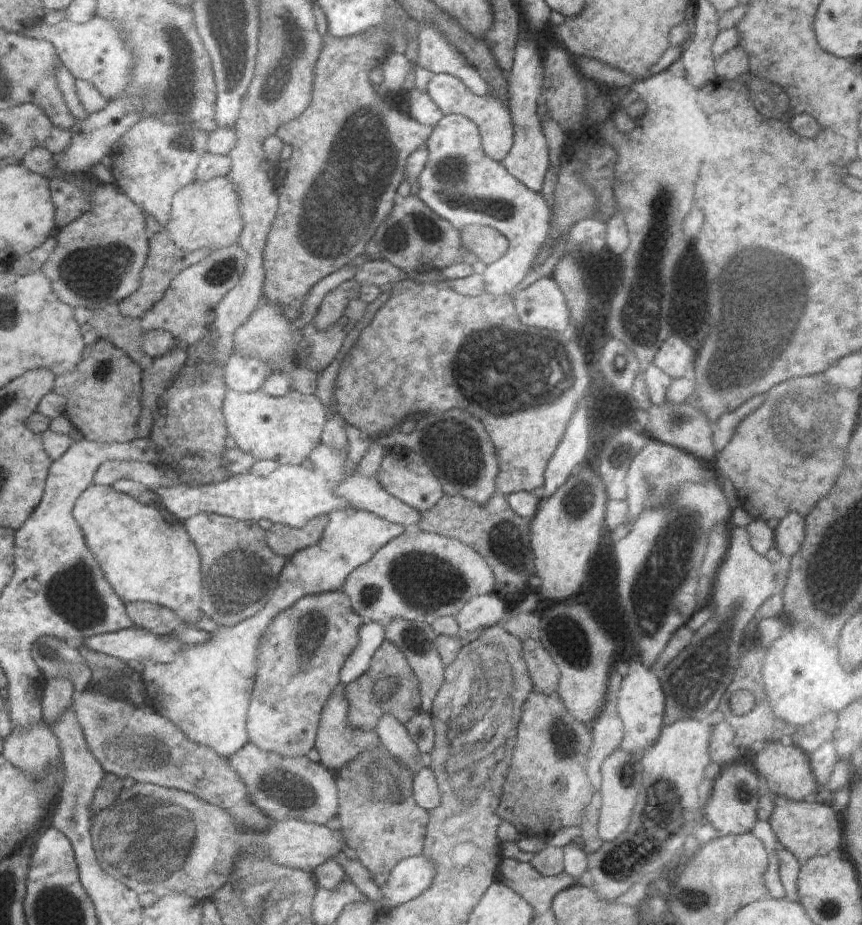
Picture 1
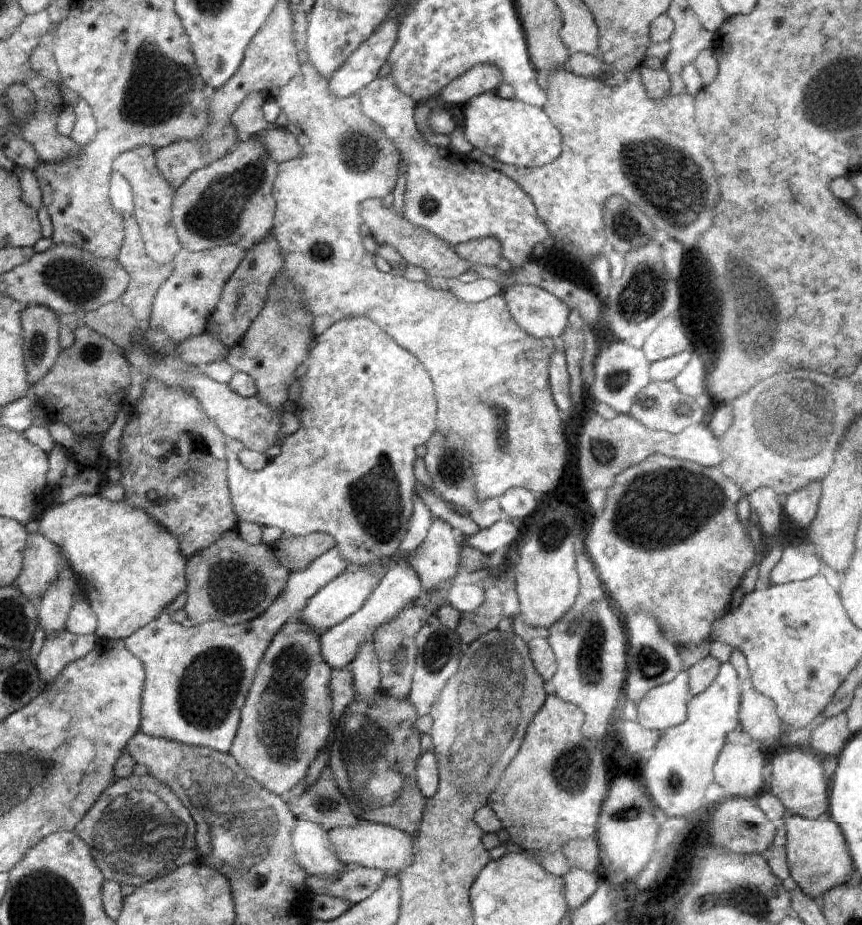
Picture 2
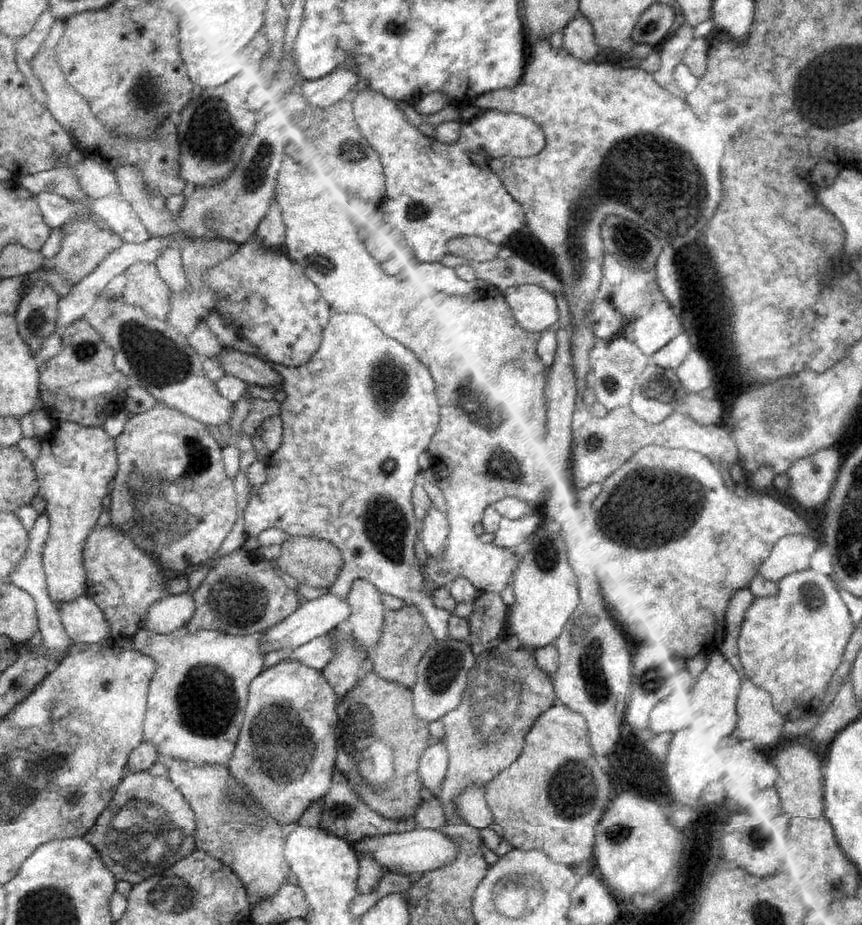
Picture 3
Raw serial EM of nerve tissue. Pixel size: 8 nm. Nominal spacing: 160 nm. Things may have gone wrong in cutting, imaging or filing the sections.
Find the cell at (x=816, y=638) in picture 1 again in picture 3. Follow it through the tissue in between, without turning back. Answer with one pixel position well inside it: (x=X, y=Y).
(x=791, y=643)

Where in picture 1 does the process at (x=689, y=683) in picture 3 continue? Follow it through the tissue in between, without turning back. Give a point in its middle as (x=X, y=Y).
(x=641, y=702)

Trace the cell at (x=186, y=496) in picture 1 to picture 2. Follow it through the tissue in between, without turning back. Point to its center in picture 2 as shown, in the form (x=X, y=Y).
(x=365, y=405)

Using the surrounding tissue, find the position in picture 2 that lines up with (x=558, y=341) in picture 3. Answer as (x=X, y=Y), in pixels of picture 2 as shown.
(x=561, y=346)

